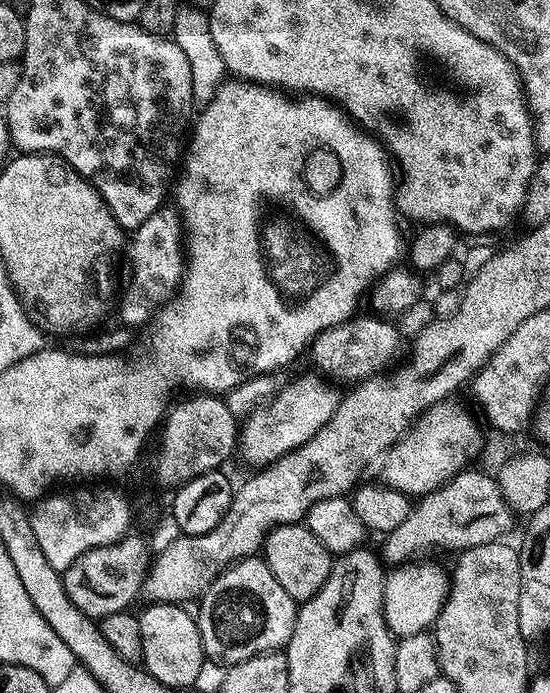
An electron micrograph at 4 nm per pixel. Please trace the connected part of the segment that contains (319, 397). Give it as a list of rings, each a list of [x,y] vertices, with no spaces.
[[[300,376],[297,380],[290,381],[271,399],[252,408],[243,417],[238,428],[238,456],[240,452],[246,463],[256,464],[252,466],[273,464],[279,456],[285,456],[287,452],[300,448],[307,440],[314,438],[314,434],[322,430],[322,426],[326,426],[342,396],[327,384],[327,379],[316,376]]]

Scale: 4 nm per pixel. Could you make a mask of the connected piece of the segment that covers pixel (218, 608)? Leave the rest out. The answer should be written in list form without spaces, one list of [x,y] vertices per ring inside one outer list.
[[[249,558],[239,560],[232,567],[228,568],[221,574],[211,586],[204,591],[203,596],[199,597],[198,605],[200,604],[200,612],[195,613],[196,625],[200,631],[202,638],[202,646],[204,647],[205,657],[216,660],[225,660],[225,665],[231,666],[237,664],[240,660],[249,660],[251,656],[260,656],[264,652],[274,652],[283,649],[287,645],[288,639],[292,637],[292,631],[296,625],[296,613],[298,611],[297,601],[290,598],[290,594],[286,594],[286,590],[282,590],[282,586],[278,586],[278,578],[274,578],[274,574],[270,574],[270,566],[263,558]]]

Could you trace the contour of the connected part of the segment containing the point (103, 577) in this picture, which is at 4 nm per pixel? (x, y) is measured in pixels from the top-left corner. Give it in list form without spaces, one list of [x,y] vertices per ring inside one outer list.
[[[125,534],[113,544],[90,550],[78,557],[70,567],[62,573],[66,594],[70,594],[70,602],[78,606],[86,615],[99,618],[115,612],[123,612],[133,607],[136,596],[141,595],[144,578],[150,567],[150,552],[140,536]]]

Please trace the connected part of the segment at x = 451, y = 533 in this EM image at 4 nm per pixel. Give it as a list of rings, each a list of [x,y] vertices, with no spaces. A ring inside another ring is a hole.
[[[465,470],[451,476],[441,488],[436,488],[432,492],[426,492],[415,501],[413,510],[406,518],[406,522],[400,523],[394,531],[387,533],[383,537],[384,552],[382,560],[385,565],[399,566],[415,561],[423,552],[428,552],[431,548],[445,548],[448,552],[459,554],[466,548],[482,546],[483,544],[494,544],[501,539],[500,536],[512,524],[514,513],[504,499],[500,497],[500,491],[496,489],[495,479],[484,472],[472,472]]]

